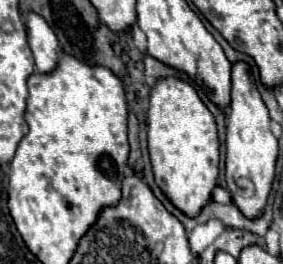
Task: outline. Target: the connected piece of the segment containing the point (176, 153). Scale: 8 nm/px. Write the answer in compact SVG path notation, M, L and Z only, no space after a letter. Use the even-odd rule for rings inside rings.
M175 77L157 81L147 111L147 139L155 183L181 213L193 219L217 187L219 139L213 115L189 83Z

